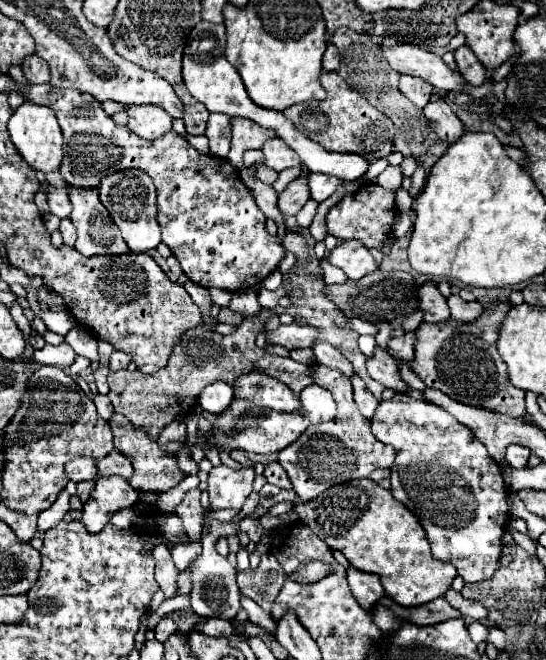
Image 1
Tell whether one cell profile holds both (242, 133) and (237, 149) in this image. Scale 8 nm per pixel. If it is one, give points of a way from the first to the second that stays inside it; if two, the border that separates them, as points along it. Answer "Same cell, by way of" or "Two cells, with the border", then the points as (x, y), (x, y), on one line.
Same cell, by way of (245, 140)

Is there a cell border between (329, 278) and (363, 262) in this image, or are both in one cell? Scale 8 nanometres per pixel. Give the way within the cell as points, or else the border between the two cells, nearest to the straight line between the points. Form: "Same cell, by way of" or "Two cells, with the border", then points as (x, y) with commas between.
Two cells, with the border (326, 257), (327, 259), (329, 259), (330, 263), (333, 264), (335, 267), (341, 268), (345, 272), (345, 275), (347, 275), (349, 280)

